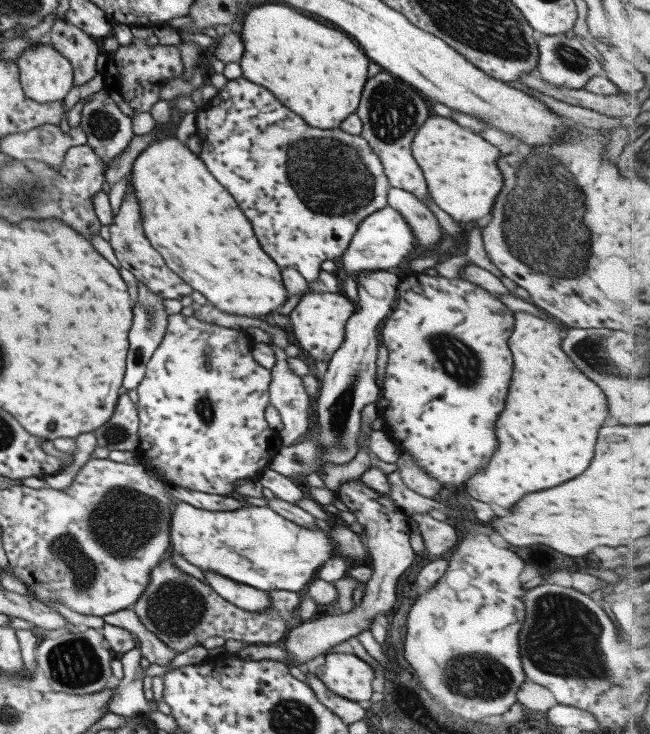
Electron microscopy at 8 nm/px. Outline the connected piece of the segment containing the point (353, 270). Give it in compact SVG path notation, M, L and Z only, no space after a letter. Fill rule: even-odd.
M389 205L376 210L365 217L351 237L350 243L343 251L339 261L343 264L345 274L355 276L361 271L385 271L394 270L391 266L397 266L402 258L405 258L413 250L414 238L410 226L405 219L393 210Z

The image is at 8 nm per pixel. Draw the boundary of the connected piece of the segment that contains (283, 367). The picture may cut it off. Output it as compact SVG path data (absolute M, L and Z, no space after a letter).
M272 342L267 344L273 350L275 366L271 368L268 384L268 404L279 413L282 429L278 431L283 448L295 444L301 434L311 428L307 421L309 395L306 394L302 380L295 376L287 366L285 351Z

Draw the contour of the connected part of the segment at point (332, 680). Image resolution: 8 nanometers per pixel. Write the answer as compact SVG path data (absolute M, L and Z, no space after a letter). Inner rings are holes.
M327 653L324 664L317 667L313 674L331 691L343 698L358 703L374 696L371 691L373 668L353 654Z

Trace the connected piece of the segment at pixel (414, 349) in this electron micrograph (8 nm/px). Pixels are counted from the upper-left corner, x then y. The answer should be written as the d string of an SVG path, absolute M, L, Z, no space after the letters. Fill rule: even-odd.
M425 273L409 274L407 278L399 280L396 286L396 302L393 304L392 311L384 320L380 338L381 343L387 350L387 360L385 364L385 373L383 373L382 388L379 389L379 395L375 400L378 416L384 420L384 430L388 432L389 438L398 446L399 452L409 453L415 460L415 464L431 478L444 484L456 484L463 486L464 482L471 478L479 468L483 468L491 456L491 452L497 446L495 434L493 434L493 422L497 414L503 410L503 400L507 394L509 386L509 376L511 376L511 352L507 350L507 338L511 334L513 326L513 312L507 310L499 300L495 300L491 294L481 290L479 286L473 286L469 282L457 280L457 278L431 278L425 276Z

